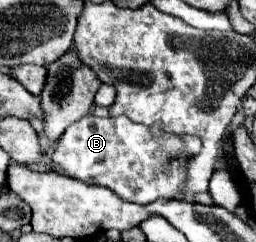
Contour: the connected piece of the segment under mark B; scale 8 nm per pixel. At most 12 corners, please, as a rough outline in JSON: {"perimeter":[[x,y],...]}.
{"perimeter":[[70,124],[56,172],[150,204],[184,192],[186,142],[162,124]]}

